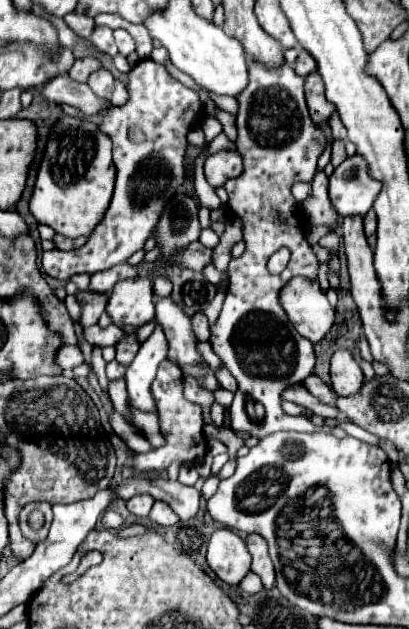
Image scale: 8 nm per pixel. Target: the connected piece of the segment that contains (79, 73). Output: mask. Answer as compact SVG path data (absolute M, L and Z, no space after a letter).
M86 56L86 58L80 58L80 60L74 62L74 66L70 68L68 76L70 76L72 80L76 80L76 82L86 82L88 76L90 76L94 70L98 70L100 66L102 66L102 64L98 62L98 58Z

